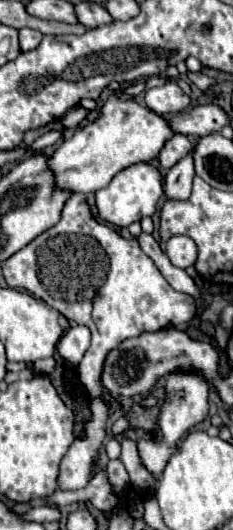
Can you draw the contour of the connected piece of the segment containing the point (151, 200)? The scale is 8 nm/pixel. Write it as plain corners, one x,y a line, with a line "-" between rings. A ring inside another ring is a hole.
146,162
128,166
124,170
120,170
106,188
96,192
98,218
104,220
104,222
114,224
118,228
130,226
132,222
140,222
140,218
144,218
144,216
152,216
158,208
158,202
160,202
162,194
164,194
162,176
154,166
150,166

